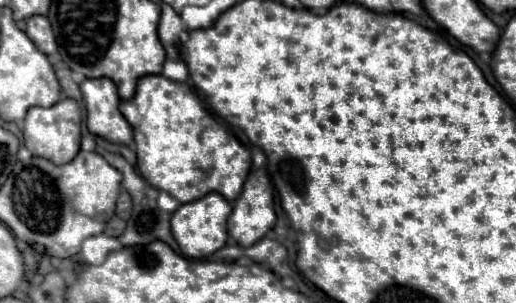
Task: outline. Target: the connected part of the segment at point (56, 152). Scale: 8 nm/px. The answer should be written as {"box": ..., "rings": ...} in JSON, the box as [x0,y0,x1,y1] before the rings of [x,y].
{"box":[23,99,81,165],"rings":[[[61,99],[53,107],[31,107],[23,121],[23,143],[35,155],[49,159],[55,165],[65,165],[79,153],[81,145],[81,113],[73,99]]]}

